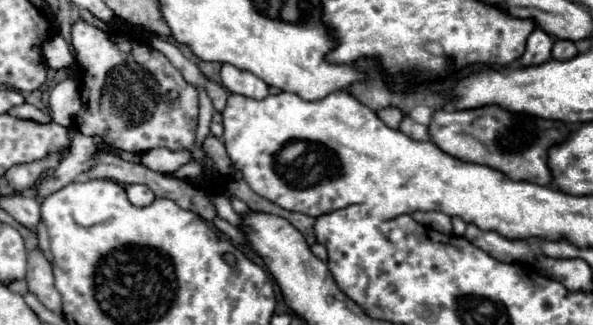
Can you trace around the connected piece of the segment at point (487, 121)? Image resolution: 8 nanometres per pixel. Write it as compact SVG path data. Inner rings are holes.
M482 106L478 110L438 110L430 122L432 142L446 154L482 164L492 170L500 170L512 180L526 180L540 186L552 184L552 172L548 168L548 150L564 144L570 136L570 126L558 120L546 120L528 114L508 112L500 106Z

